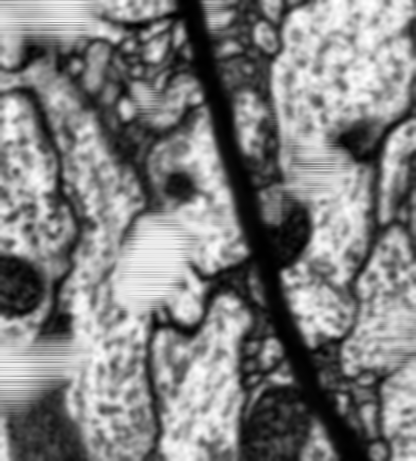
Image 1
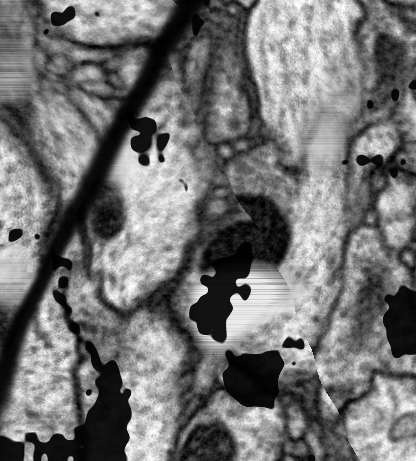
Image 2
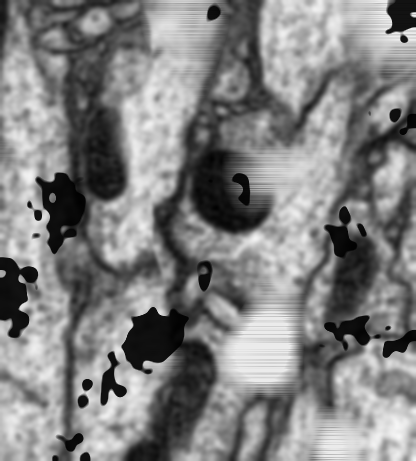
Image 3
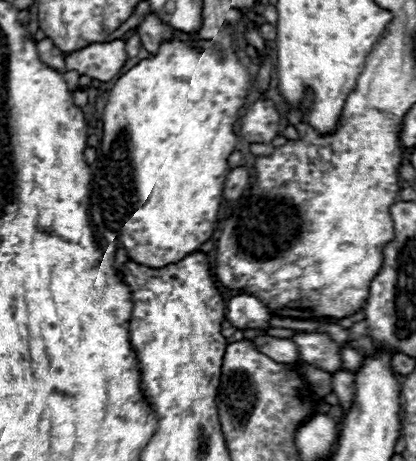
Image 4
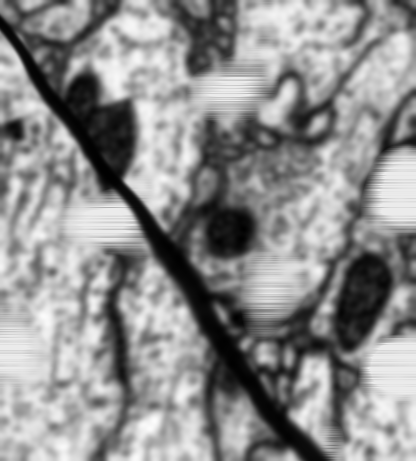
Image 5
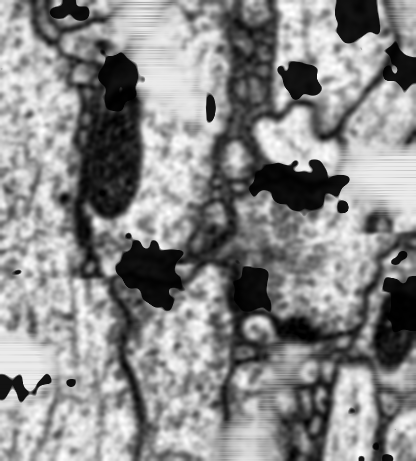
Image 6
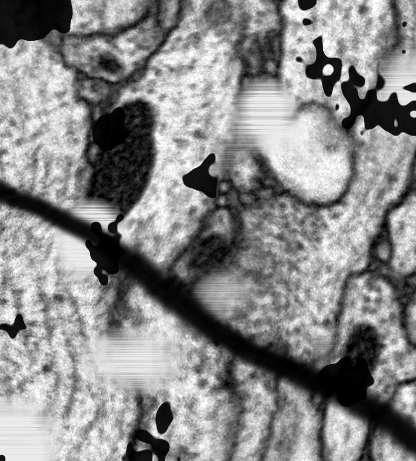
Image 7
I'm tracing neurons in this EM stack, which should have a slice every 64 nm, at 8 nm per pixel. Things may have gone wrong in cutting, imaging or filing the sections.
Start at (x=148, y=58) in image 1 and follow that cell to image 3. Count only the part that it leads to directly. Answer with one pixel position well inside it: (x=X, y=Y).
(x=97, y=21)

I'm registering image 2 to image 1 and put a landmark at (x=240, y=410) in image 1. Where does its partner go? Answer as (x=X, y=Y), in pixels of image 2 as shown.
(x=169, y=451)

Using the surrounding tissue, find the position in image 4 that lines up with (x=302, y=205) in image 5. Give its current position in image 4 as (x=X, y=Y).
(x=340, y=193)

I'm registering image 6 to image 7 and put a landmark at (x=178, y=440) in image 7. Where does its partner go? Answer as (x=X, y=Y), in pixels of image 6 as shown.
(x=182, y=447)

